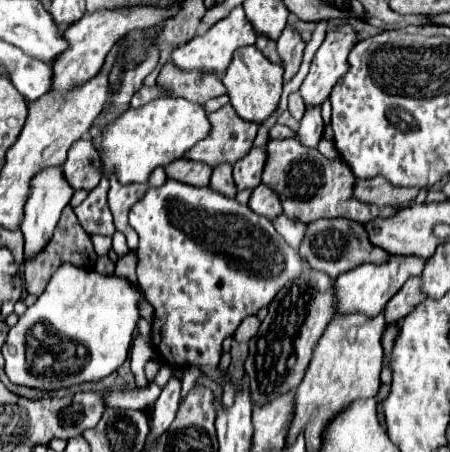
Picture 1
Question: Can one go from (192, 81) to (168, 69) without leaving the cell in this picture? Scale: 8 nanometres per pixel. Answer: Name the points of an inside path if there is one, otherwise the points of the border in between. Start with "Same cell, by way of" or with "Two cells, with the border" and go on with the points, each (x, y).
Same cell, by way of (180, 77)

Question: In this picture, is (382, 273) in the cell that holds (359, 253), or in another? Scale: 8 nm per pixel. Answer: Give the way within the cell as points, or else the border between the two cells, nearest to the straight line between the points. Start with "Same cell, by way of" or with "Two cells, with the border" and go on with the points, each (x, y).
Two cells, with the border (334, 279), (366, 263), (382, 264), (390, 258), (390, 255)

